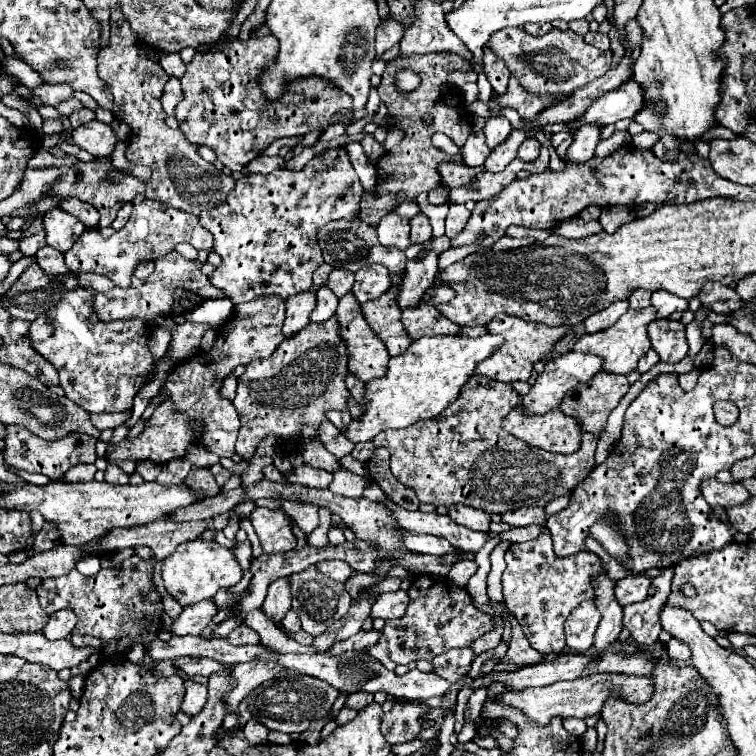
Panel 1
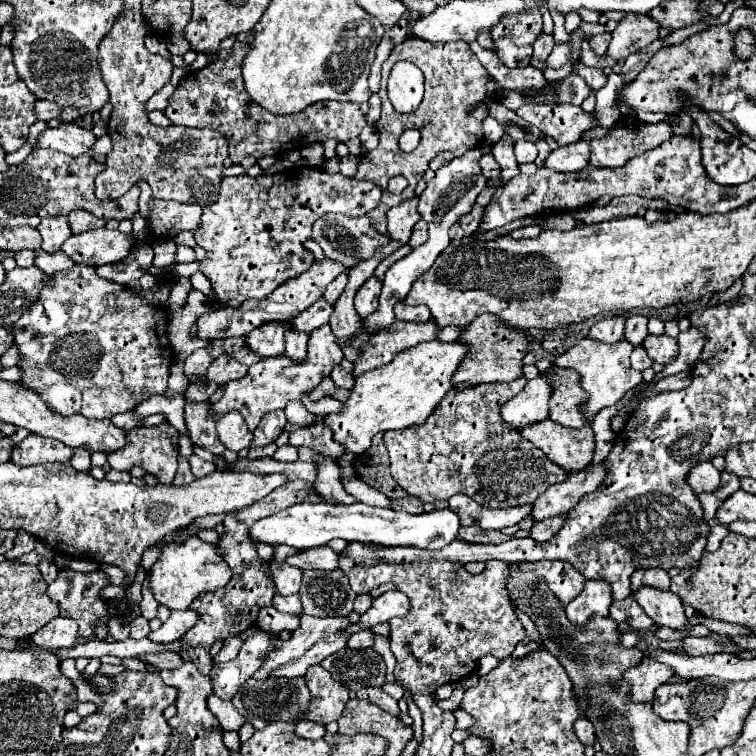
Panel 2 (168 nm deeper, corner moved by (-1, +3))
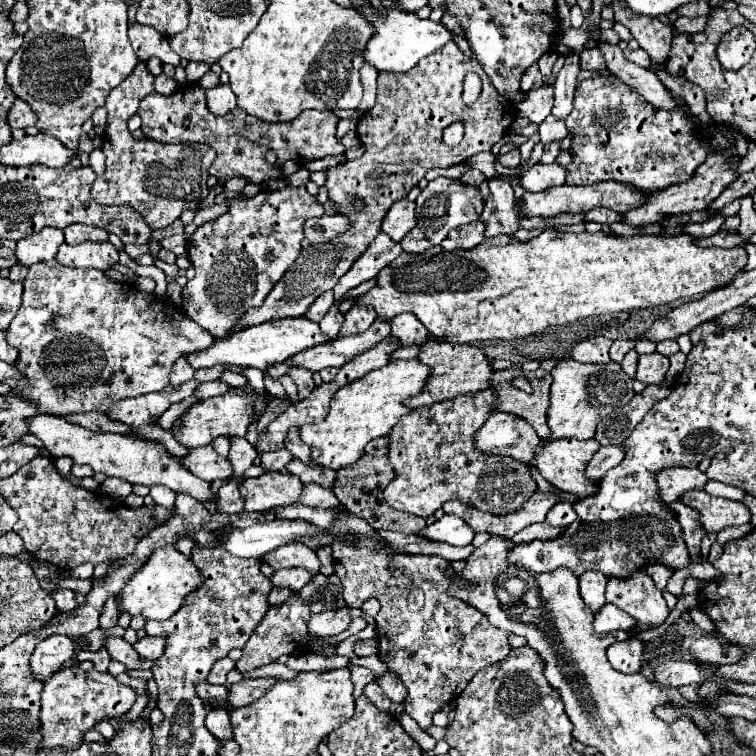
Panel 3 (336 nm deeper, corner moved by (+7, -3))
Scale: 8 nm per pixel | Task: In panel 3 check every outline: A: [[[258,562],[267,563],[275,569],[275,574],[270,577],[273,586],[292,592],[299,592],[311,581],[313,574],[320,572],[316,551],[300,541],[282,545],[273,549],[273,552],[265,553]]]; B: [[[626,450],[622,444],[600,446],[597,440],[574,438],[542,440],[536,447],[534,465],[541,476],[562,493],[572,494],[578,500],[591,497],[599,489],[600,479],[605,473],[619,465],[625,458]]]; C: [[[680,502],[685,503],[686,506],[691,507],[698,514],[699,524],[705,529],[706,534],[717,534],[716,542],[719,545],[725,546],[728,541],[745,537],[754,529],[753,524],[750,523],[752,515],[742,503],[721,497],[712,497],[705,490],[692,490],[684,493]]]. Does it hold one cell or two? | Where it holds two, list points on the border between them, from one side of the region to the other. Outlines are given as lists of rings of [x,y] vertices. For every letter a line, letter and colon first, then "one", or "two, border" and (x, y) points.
A: two, border (275, 571), (279, 568), (300, 566), (313, 573)
B: two, border (600, 446), (585, 465), (585, 474), (591, 479), (599, 480)
C: two, border (749, 523), (729, 526), (716, 533)

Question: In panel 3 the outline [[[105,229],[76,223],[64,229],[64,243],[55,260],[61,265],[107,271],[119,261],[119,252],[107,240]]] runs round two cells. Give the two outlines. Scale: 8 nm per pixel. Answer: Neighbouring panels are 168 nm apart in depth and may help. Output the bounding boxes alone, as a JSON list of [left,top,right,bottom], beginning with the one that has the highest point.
[[64,223,108,245],[55,242,119,271]]

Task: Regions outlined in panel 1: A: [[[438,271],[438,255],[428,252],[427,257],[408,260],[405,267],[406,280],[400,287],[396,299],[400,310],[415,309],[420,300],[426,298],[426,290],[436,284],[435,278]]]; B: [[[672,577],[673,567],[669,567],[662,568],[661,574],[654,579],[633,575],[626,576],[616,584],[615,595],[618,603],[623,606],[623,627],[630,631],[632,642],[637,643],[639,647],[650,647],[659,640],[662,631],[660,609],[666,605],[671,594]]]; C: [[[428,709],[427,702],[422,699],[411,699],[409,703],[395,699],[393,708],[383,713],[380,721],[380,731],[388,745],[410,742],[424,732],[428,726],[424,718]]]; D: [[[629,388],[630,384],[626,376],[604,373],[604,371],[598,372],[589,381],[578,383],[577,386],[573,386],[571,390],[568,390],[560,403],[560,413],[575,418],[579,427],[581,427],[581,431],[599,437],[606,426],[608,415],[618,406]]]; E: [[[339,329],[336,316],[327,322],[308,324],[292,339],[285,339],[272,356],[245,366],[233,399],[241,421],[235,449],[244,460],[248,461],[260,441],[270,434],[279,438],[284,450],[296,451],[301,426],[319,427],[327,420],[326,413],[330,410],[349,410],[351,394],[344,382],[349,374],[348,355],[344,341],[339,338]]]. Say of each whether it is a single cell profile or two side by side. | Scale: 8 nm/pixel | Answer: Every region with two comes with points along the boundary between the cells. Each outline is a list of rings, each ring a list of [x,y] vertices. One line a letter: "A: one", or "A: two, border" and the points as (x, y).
A: one
B: two, border (653, 579), (649, 585), (648, 593), (643, 599), (627, 603), (623, 607)
C: one
D: one
E: one

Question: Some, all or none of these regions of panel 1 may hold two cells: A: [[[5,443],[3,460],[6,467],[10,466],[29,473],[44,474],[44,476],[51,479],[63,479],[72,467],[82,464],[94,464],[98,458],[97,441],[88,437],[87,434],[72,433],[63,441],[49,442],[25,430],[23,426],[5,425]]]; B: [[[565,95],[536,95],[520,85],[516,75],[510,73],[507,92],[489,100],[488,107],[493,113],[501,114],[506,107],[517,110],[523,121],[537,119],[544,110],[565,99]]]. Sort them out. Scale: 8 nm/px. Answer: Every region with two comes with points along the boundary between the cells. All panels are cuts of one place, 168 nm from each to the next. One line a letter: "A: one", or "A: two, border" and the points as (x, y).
A: one
B: one

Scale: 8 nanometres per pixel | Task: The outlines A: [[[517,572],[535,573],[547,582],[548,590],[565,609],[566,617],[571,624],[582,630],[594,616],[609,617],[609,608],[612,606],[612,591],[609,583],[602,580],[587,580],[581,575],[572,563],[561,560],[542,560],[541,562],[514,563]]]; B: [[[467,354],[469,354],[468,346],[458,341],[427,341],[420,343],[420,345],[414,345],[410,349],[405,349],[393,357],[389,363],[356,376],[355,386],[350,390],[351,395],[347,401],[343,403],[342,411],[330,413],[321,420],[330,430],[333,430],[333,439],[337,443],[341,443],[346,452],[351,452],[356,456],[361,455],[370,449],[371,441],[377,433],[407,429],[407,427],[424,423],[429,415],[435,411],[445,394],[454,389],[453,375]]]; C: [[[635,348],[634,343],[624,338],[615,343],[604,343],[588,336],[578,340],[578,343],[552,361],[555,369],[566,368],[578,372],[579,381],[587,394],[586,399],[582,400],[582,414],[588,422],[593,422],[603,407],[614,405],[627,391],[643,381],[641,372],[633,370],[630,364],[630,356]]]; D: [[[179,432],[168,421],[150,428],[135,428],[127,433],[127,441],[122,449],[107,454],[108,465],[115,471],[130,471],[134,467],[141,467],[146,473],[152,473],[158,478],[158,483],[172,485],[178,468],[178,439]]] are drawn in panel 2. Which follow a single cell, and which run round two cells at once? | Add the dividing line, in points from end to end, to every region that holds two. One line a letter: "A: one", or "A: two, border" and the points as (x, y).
A: two, border (587, 580), (580, 592), (563, 607)
B: one
C: one
D: one

